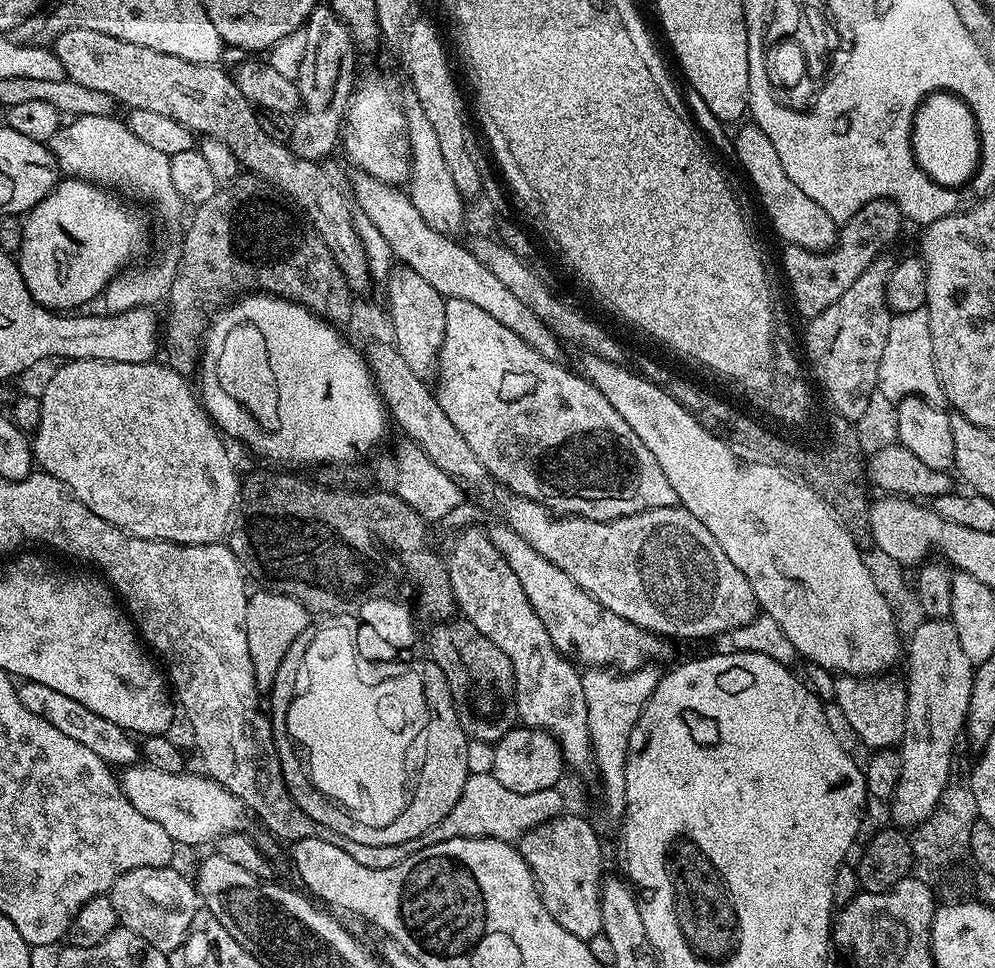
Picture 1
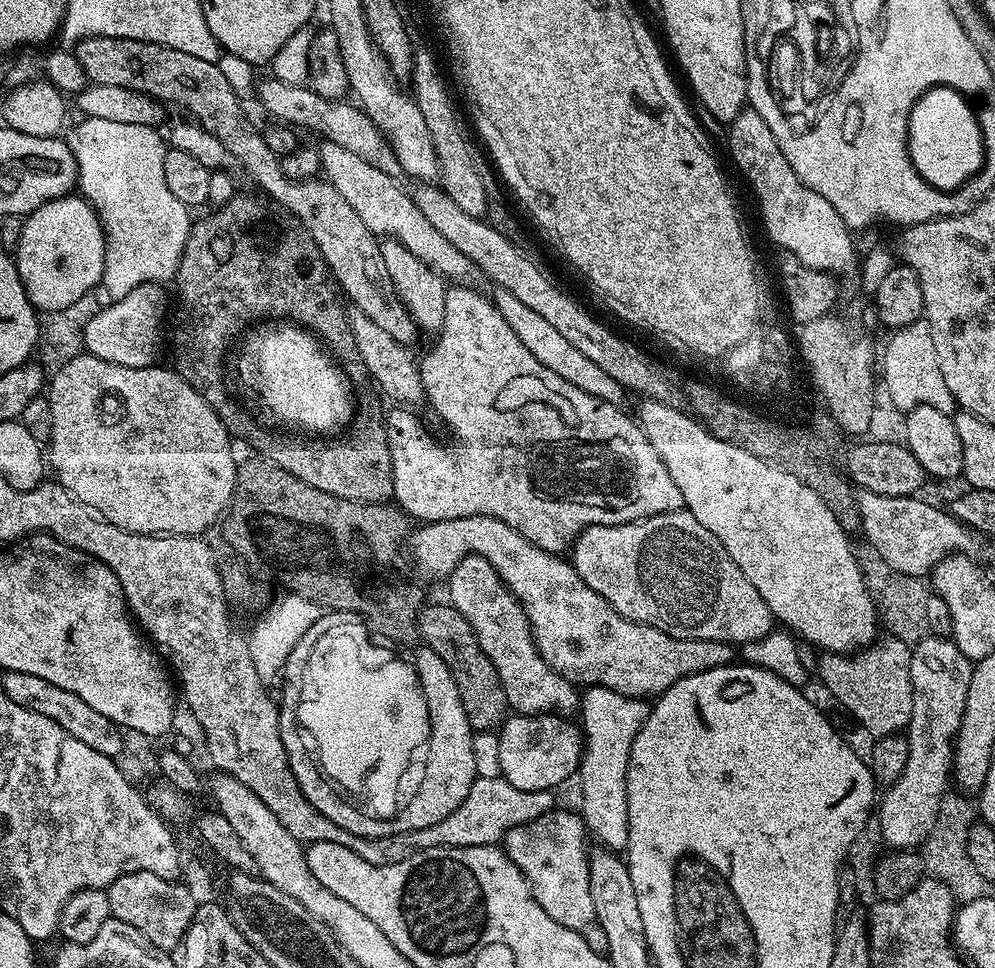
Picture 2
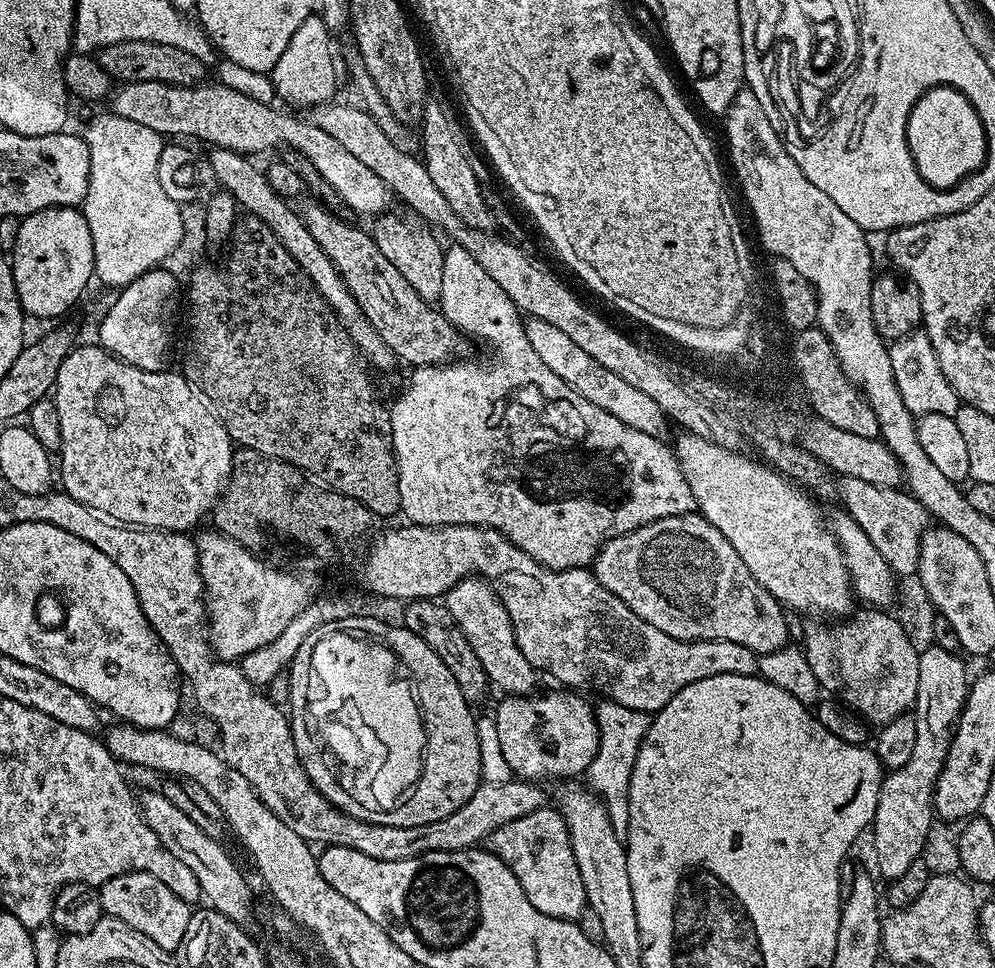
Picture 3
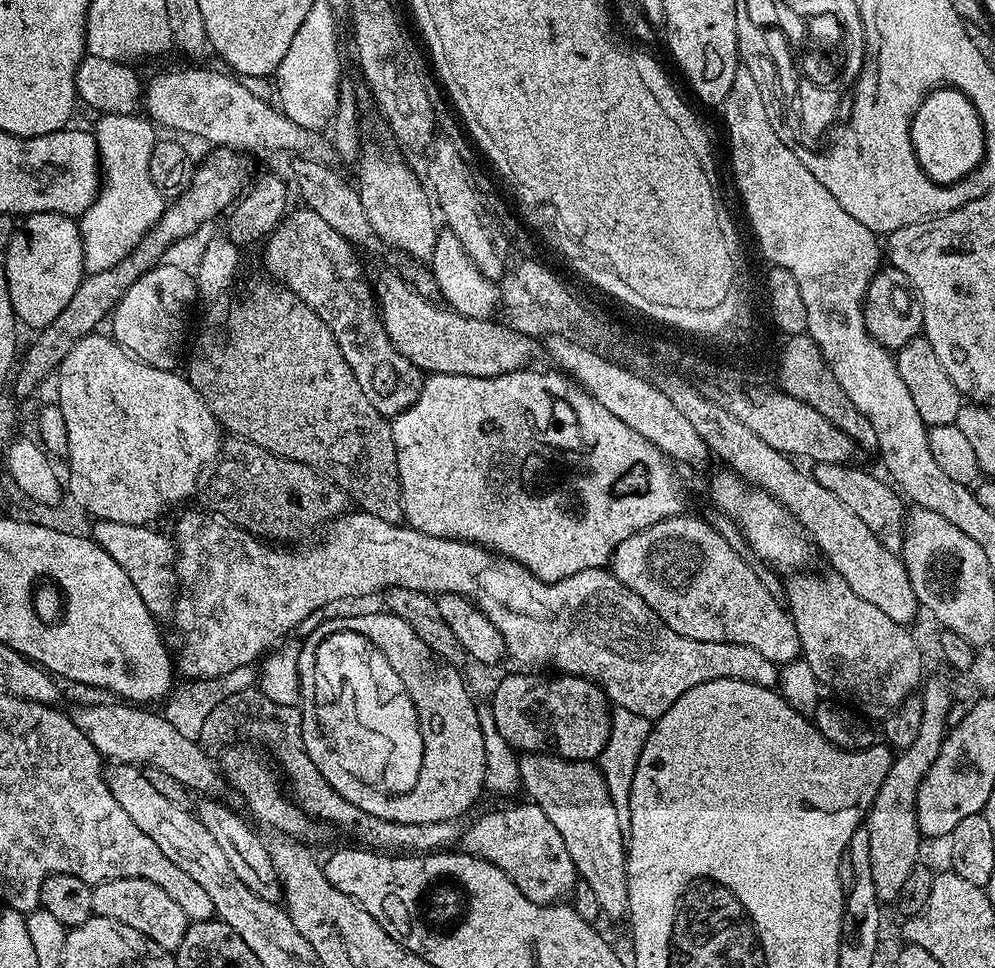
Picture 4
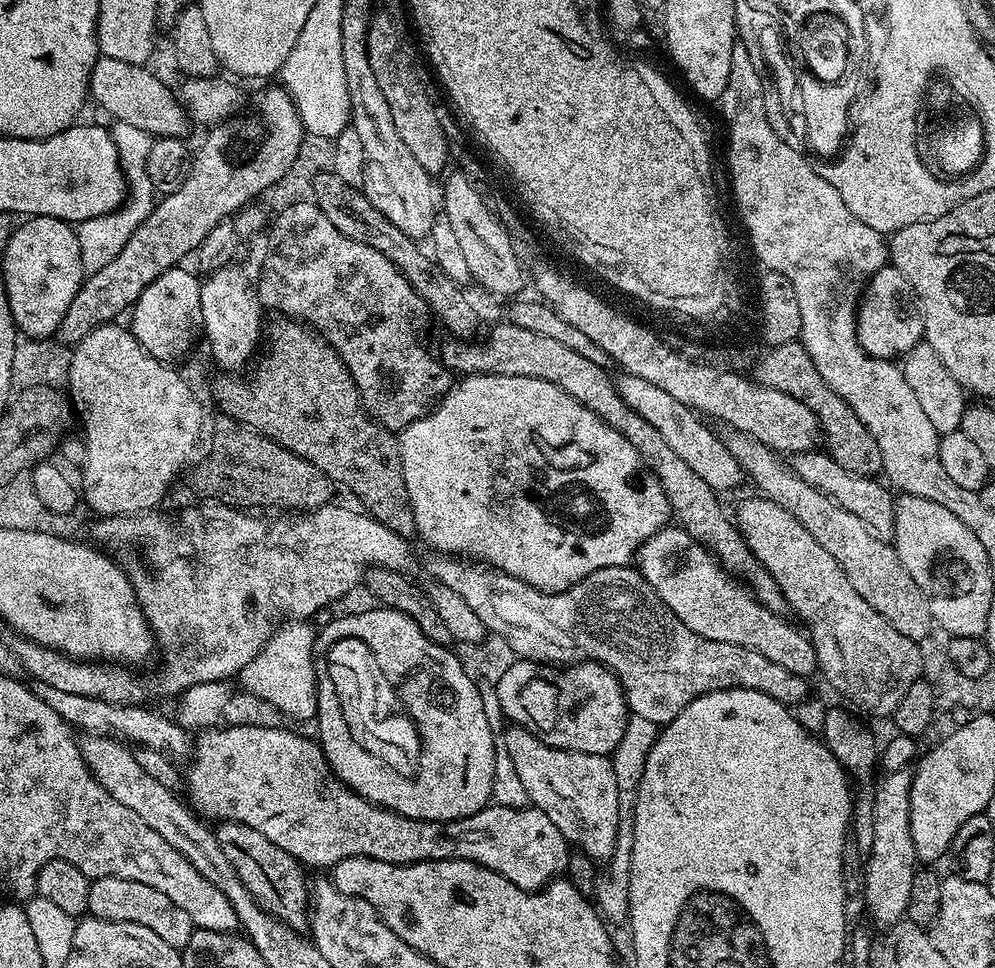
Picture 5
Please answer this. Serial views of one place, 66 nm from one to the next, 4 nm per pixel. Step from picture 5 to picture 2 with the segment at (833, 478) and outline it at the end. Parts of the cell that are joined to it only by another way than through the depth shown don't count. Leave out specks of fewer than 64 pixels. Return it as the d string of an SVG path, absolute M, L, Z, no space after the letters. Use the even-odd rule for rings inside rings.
M863 490L856 492L856 505L860 515L858 527L864 531L863 539L866 543L874 546L874 549L882 554L883 561L893 570L898 570L901 574L924 578L931 573L943 556L950 556L953 552L967 553L974 536L967 525L961 524L951 511L944 509L943 512L942 509L935 508L934 505L920 499L919 495L890 498L886 494L874 494Z

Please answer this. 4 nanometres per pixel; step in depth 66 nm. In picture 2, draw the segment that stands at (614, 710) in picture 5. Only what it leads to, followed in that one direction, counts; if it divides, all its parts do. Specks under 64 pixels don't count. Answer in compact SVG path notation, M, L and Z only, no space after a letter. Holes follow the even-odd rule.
M512 714L499 725L500 775L513 782L548 782L568 780L577 775L582 759L582 732L579 727L567 724L560 714L524 716Z

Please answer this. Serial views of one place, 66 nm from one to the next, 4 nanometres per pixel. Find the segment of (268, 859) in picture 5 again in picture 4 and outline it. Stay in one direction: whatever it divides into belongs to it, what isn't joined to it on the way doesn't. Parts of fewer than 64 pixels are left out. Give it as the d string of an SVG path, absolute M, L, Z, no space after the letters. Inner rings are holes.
M197 795L194 800L194 815L207 830L210 830L211 837L218 842L219 848L226 854L227 861L230 862L235 874L238 874L238 878L256 896L261 896L267 901L279 901L282 896L280 879L274 870L274 862L270 858L267 845L262 840L260 842L259 836L252 832L253 825L243 815L240 817L238 813L231 812L223 804L224 802L223 799L214 796Z

